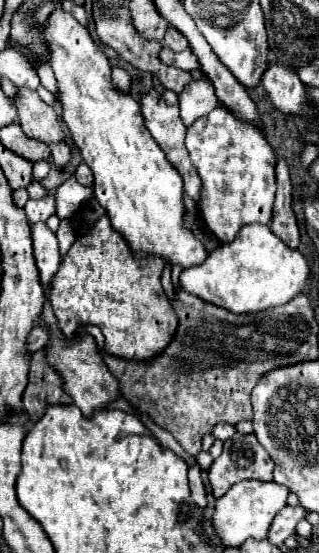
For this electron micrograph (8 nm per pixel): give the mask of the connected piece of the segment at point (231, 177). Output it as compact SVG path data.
M219 106L187 128L185 144L203 180L199 212L221 242L233 242L245 224L269 224L275 200L277 156L261 128L245 124L231 110Z

